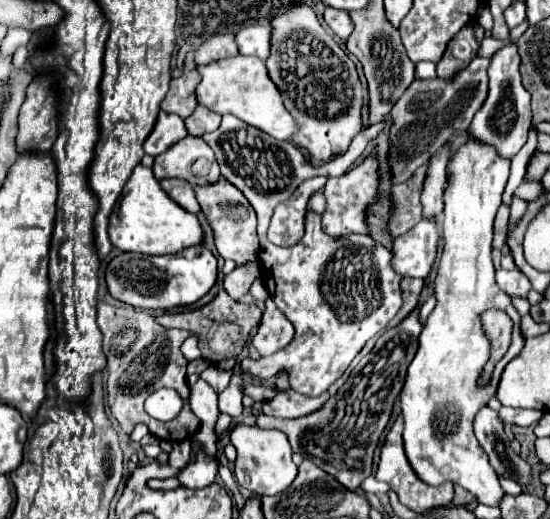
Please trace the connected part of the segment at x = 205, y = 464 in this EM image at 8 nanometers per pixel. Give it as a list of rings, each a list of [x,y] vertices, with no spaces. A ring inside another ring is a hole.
[[[197,442],[191,444],[191,450],[195,454],[195,462],[191,462],[179,474],[179,480],[185,488],[199,490],[199,488],[205,488],[205,486],[215,482],[215,476],[217,476],[217,470],[219,470],[219,460],[205,454]]]

